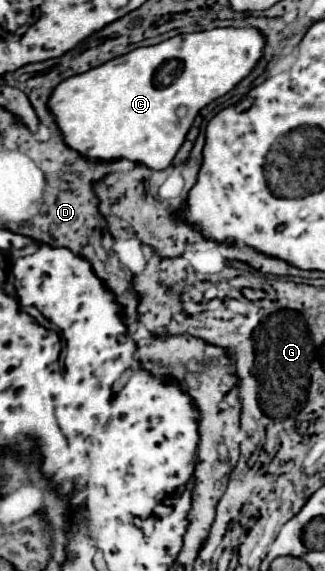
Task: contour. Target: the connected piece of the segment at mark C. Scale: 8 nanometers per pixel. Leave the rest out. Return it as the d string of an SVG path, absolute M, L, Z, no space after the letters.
M213 28L195 34L179 34L147 48L135 48L129 54L113 58L85 74L63 80L49 98L49 110L55 114L65 134L65 144L85 158L93 160L131 160L153 170L167 168L201 108L231 92L261 60L267 44L259 28Z

